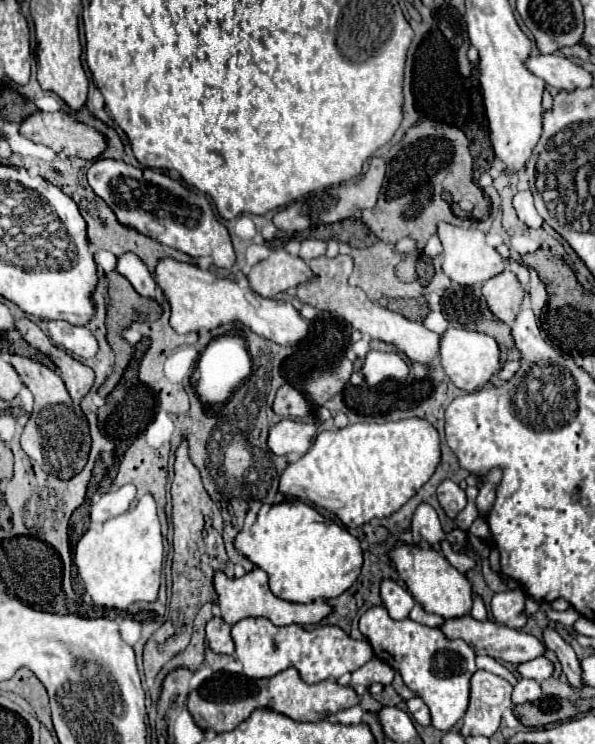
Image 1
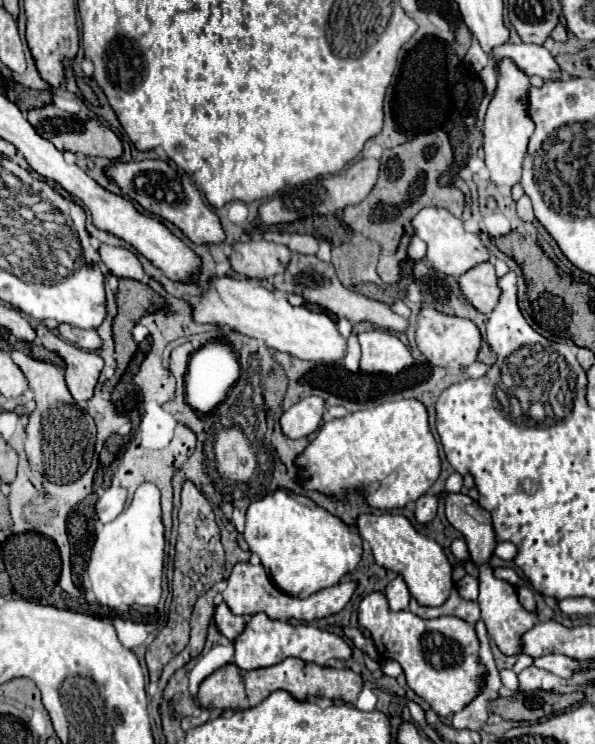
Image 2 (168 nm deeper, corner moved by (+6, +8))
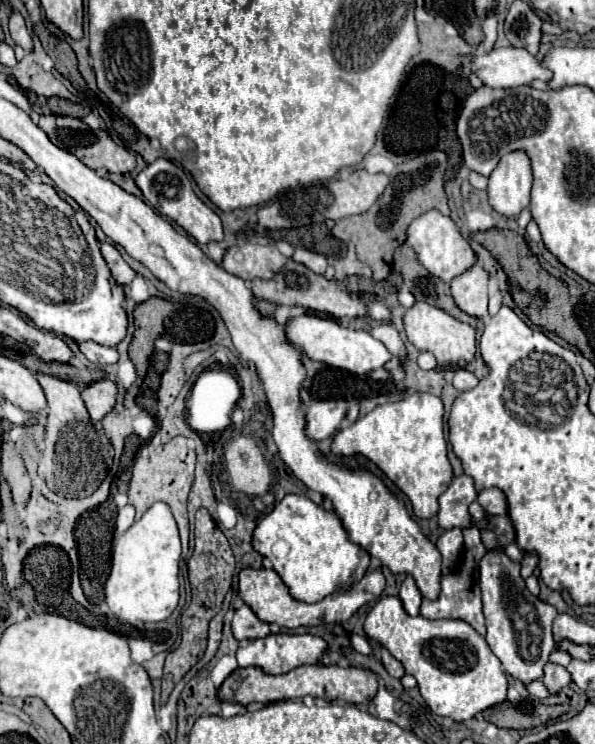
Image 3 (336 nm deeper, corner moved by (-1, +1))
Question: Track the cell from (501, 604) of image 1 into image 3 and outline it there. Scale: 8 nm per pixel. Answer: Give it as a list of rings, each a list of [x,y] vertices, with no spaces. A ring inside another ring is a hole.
[[[495,515],[491,517],[491,525],[495,525],[493,533],[499,547],[489,549],[479,561],[479,585],[483,593],[483,613],[487,619],[487,643],[509,675],[521,683],[529,683],[533,679],[541,679],[547,657],[555,647],[551,627],[557,611],[527,591],[525,581],[519,575],[521,565],[505,555],[505,547],[515,539],[511,519],[507,515]]]

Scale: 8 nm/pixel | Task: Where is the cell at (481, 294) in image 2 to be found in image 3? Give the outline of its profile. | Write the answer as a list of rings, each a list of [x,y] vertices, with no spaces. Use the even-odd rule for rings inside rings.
[[[475,265],[469,271],[465,271],[463,275],[453,279],[451,293],[453,293],[455,303],[465,313],[487,321],[489,319],[487,285],[489,285],[489,273],[483,267]]]

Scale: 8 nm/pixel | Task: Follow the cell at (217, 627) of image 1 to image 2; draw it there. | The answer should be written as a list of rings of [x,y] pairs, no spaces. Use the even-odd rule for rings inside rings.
[[[220,602],[220,604],[216,606],[214,622],[216,622],[218,630],[220,630],[228,640],[234,640],[234,638],[246,628],[246,624],[248,624],[248,620],[246,620],[244,616],[232,614],[226,602]]]

